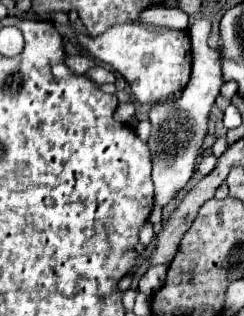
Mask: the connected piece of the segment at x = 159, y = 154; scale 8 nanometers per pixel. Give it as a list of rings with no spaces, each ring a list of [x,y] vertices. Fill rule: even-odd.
[[[204,17],[196,19],[190,25],[190,39],[192,39],[190,81],[178,97],[154,103],[148,113],[148,119],[152,125],[148,149],[150,149],[150,157],[152,157],[154,203],[158,207],[166,207],[186,187],[186,183],[194,175],[198,155],[202,151],[202,143],[208,133],[208,115],[210,115],[210,109],[224,85],[222,53],[220,53],[220,49],[212,49],[206,45],[208,31],[210,31],[210,23]]]

